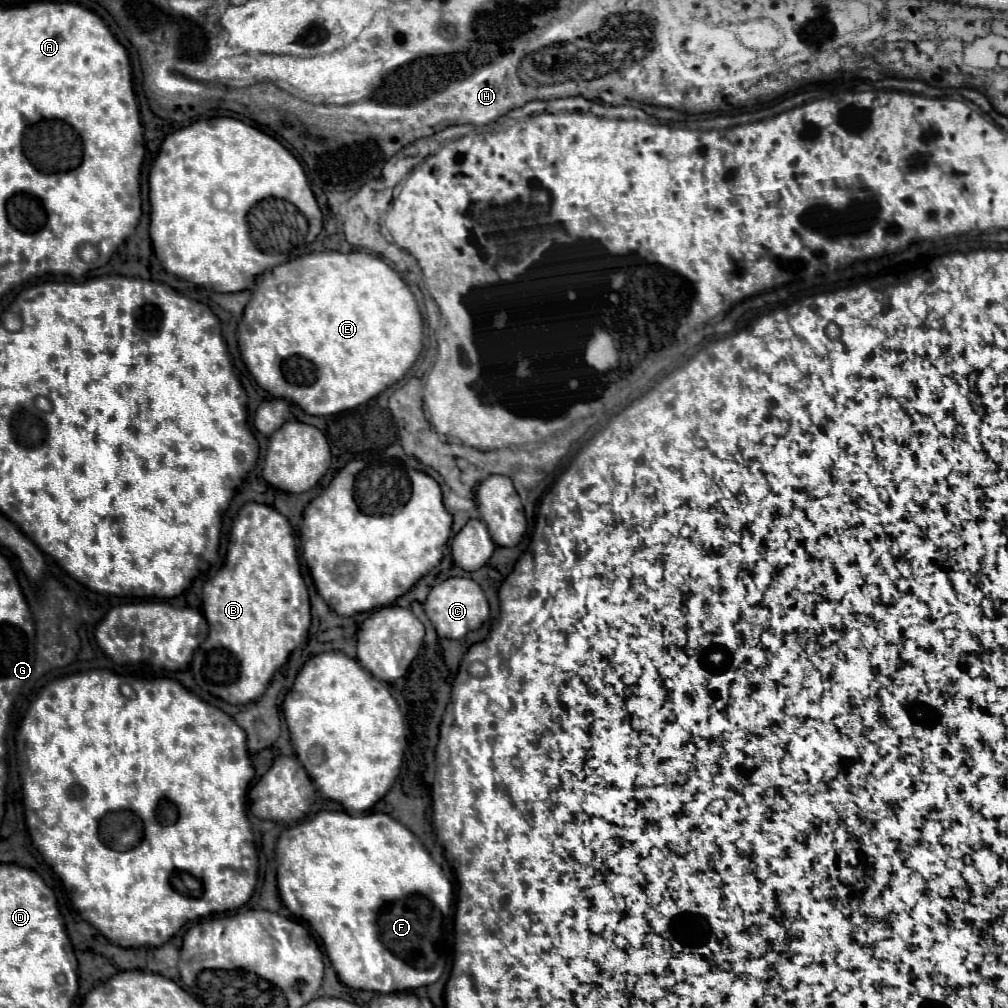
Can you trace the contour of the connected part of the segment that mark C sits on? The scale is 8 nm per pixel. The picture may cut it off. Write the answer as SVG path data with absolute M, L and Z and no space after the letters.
M450 577L450 579L438 583L436 587L432 587L428 593L428 599L424 603L424 611L426 611L428 619L432 621L436 633L446 639L464 637L468 631L478 629L490 615L484 591L480 589L478 583L474 583L468 577Z

